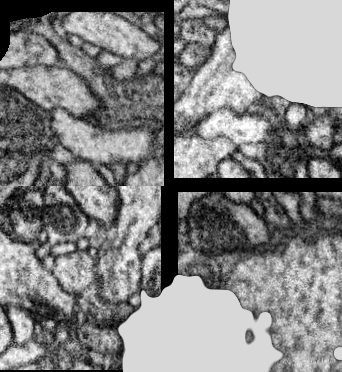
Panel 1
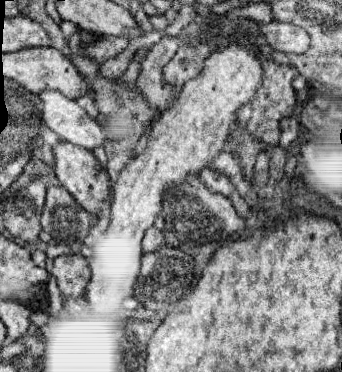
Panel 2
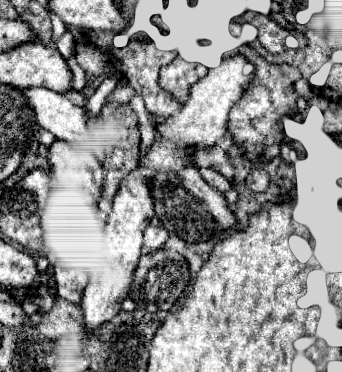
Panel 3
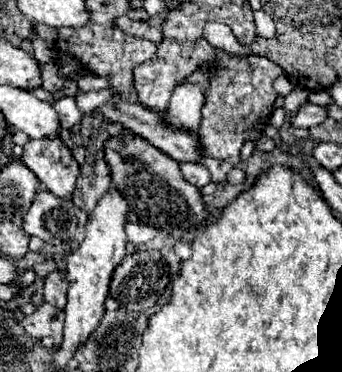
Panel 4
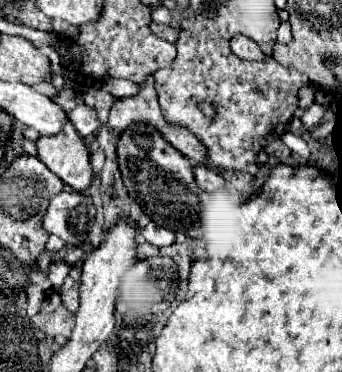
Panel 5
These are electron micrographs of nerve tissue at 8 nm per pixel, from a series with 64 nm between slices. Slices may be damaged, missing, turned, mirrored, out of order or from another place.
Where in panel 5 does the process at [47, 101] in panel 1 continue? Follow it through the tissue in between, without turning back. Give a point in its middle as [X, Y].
[13, 59]

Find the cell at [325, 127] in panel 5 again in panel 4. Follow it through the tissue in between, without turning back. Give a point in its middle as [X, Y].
[310, 115]

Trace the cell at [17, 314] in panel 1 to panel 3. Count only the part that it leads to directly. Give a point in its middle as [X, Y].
[11, 315]

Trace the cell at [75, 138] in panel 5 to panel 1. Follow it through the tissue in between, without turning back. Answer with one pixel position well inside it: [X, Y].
[95, 192]

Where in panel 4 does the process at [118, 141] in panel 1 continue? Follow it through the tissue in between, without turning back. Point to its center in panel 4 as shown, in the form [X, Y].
[25, 114]

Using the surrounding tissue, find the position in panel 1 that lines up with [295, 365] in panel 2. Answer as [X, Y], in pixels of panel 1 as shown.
[317, 369]

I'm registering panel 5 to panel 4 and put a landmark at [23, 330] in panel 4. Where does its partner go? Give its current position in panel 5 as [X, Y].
[37, 329]

